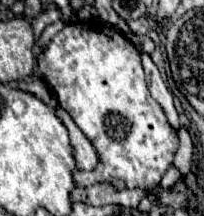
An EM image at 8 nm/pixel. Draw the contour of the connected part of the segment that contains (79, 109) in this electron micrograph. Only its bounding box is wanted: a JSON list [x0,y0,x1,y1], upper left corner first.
[37,21,179,191]

